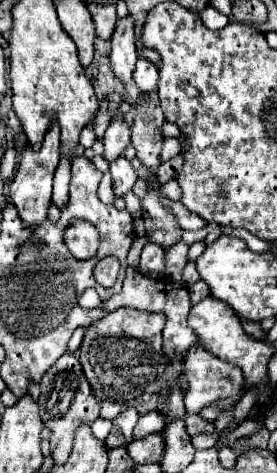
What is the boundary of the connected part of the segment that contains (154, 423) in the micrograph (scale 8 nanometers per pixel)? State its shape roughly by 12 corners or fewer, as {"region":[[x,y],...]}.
{"region":[[158,412],[140,416],[134,438],[160,432],[164,426]]}

